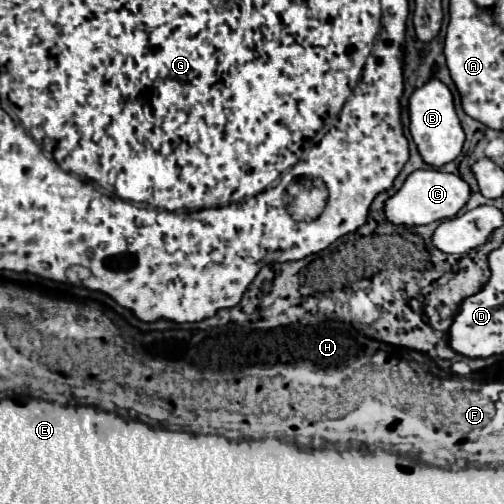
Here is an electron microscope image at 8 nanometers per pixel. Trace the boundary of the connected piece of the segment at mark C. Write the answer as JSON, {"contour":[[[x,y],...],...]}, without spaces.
{"contour":[[[416,170],[412,172],[404,186],[386,200],[384,204],[384,214],[386,220],[390,224],[396,226],[418,226],[418,224],[430,224],[430,222],[438,222],[438,220],[448,220],[454,218],[464,204],[468,202],[470,196],[470,188],[468,184],[456,176],[456,174],[448,174],[448,172],[440,172],[440,170]]]}

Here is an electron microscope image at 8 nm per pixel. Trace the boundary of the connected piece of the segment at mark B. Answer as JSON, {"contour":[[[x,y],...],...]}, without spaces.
{"contour":[[[434,78],[412,92],[408,100],[408,116],[410,116],[410,136],[426,164],[440,168],[442,164],[452,162],[460,154],[464,144],[464,130],[454,110],[452,92],[440,80]]]}

